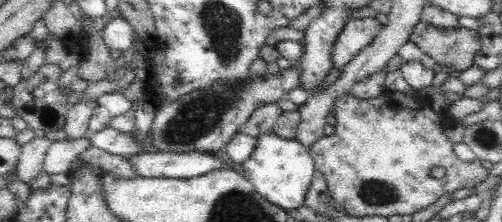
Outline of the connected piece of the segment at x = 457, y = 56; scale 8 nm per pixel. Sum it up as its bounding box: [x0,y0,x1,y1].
[409,20,482,72]

